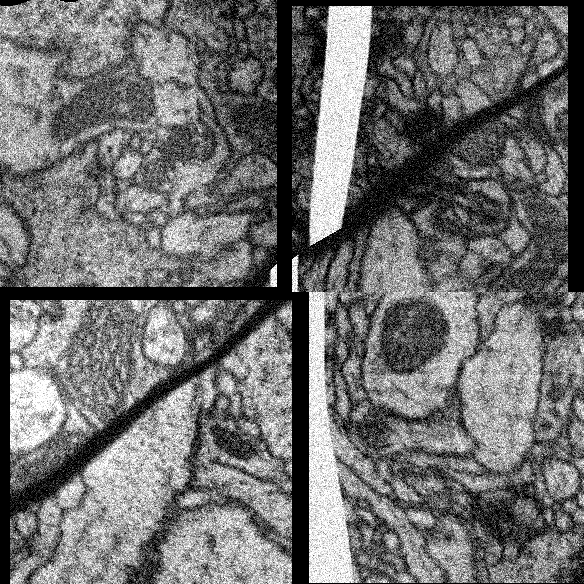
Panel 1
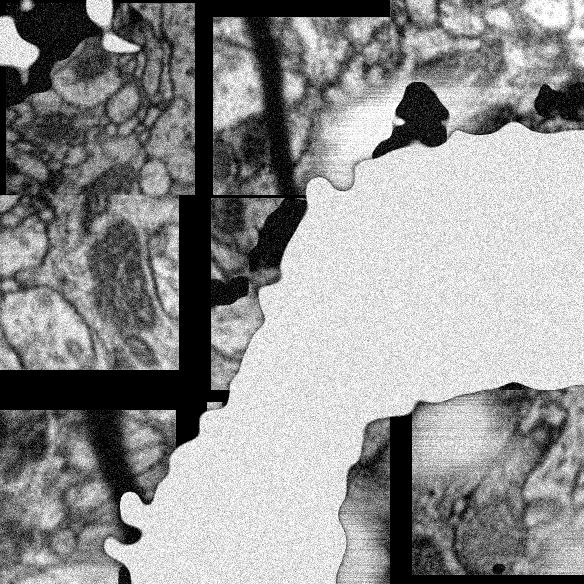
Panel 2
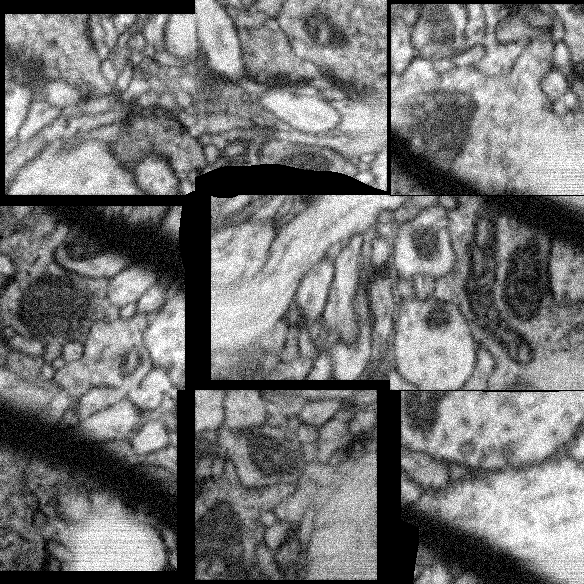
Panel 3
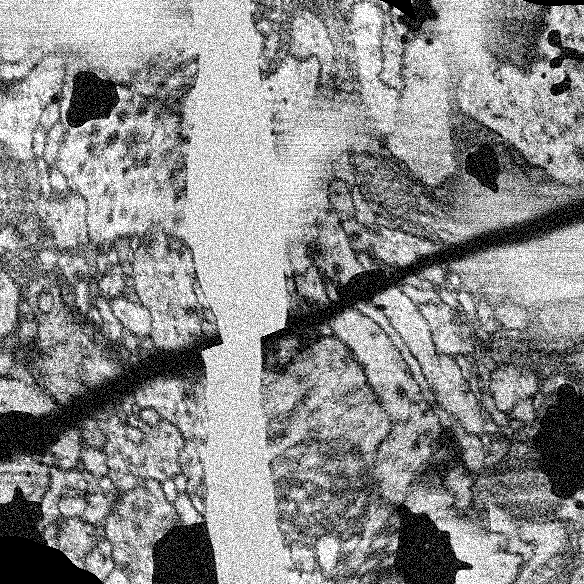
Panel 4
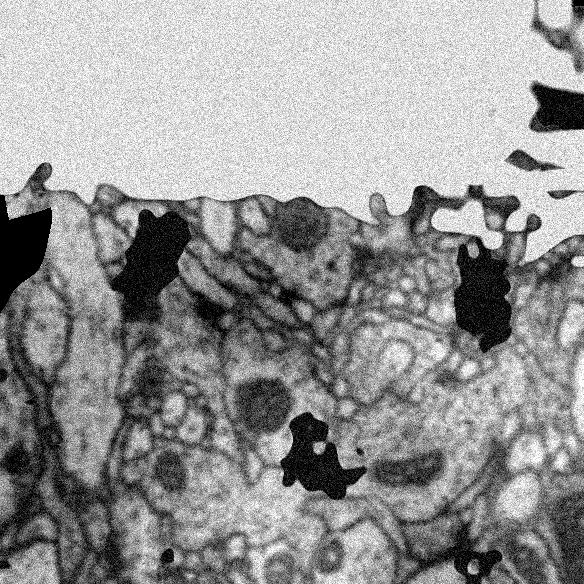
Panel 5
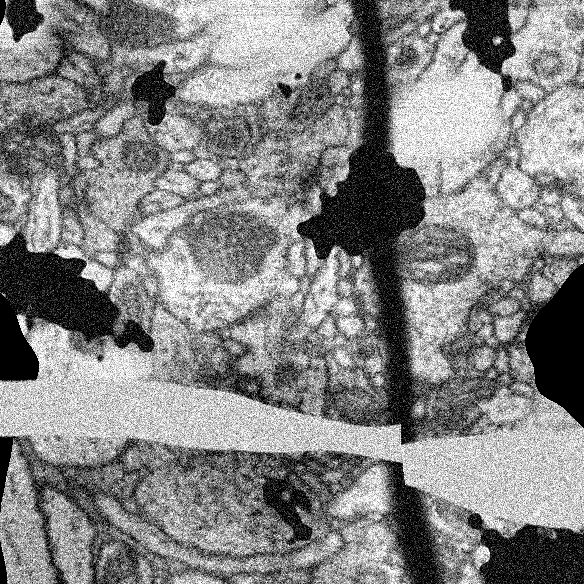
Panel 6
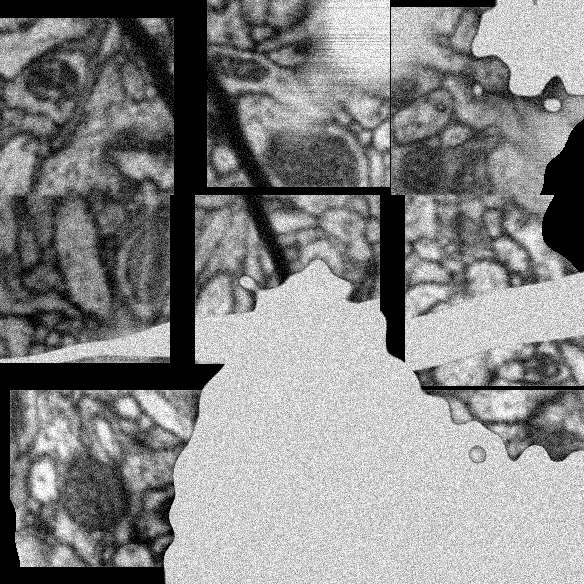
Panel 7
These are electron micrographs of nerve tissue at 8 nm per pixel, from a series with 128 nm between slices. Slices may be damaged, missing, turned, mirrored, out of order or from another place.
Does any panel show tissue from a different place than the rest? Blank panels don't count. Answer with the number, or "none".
4

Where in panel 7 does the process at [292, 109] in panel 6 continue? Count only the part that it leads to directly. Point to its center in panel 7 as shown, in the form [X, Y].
[460, 222]

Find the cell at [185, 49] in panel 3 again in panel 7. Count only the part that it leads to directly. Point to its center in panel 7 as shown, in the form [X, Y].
[74, 237]

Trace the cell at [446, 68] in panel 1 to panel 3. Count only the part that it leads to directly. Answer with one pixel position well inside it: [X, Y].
[245, 407]

